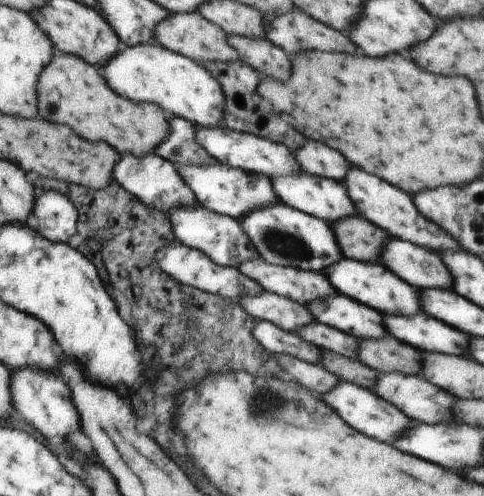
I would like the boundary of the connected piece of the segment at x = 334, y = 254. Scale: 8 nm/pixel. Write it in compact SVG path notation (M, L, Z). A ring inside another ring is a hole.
M281 200L271 208L247 214L241 221L259 253L275 265L324 273L331 264L343 258L342 247L331 224Z

